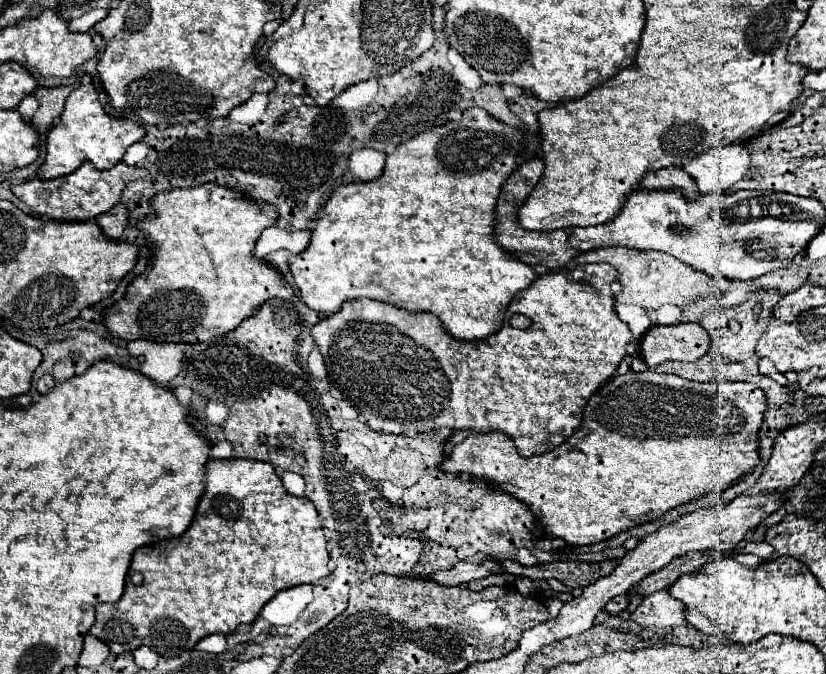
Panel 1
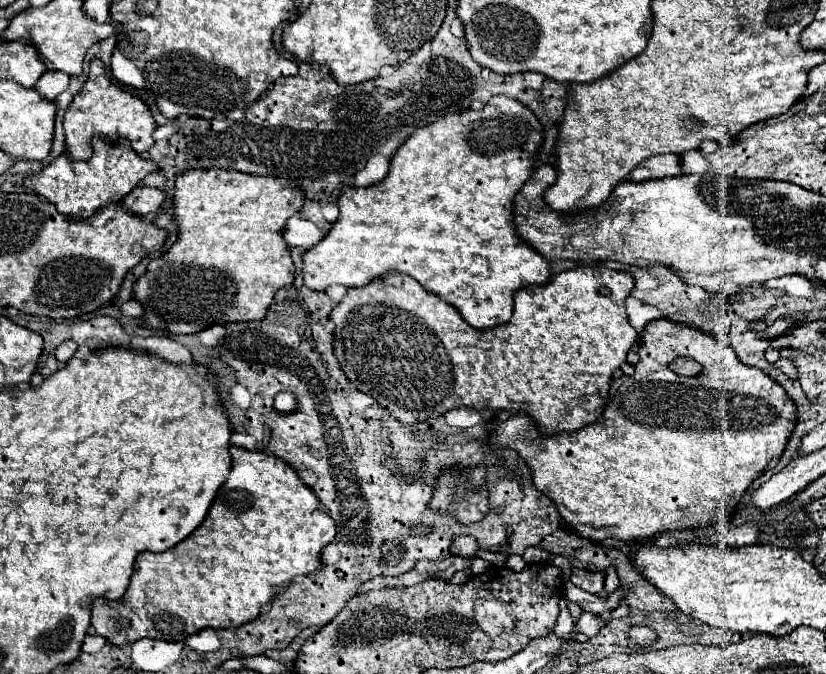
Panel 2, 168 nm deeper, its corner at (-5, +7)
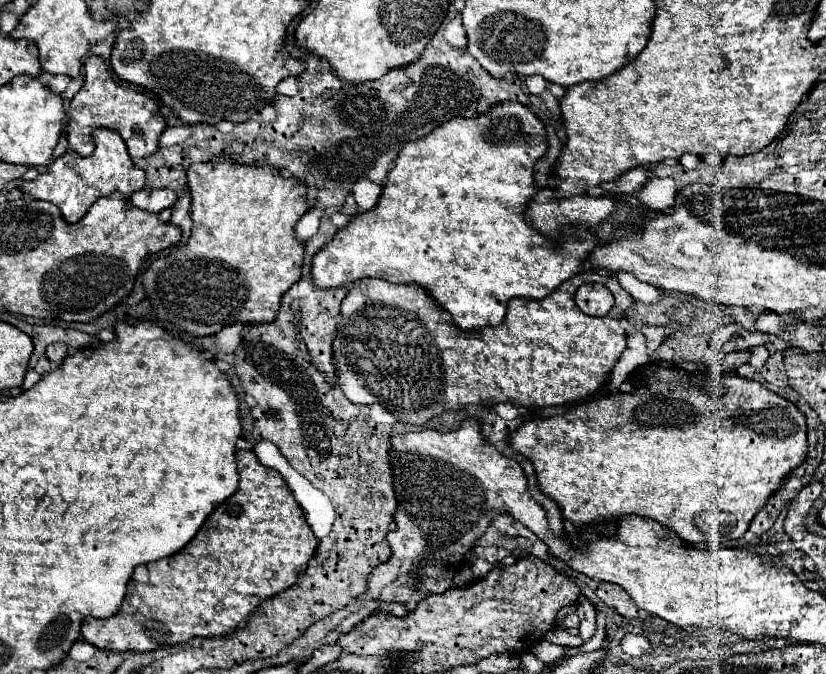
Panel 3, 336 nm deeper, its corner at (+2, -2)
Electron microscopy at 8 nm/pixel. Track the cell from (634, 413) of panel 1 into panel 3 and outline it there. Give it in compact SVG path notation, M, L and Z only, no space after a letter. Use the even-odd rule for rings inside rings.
M654 365L642 375L640 383L652 383L652 393L658 395L640 397L634 389L632 393L580 403L566 415L526 421L510 437L510 445L532 461L540 489L560 505L562 515L576 529L590 523L608 529L622 515L640 515L670 527L682 541L692 545L726 545L742 537L754 515L786 477L804 463L808 453L804 413L792 401L740 375L722 377L728 391L720 401L704 395L702 381L692 379L682 369Z

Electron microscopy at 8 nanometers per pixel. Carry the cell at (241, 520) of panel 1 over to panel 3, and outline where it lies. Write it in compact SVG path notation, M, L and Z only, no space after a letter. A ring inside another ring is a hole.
M238 451L238 471L240 471L240 487L238 487L238 491L236 491L230 499L226 499L224 505L220 505L220 507L216 509L216 513L212 513L212 515L204 521L204 525L200 527L200 531L196 533L196 537L194 537L182 551L174 553L172 557L166 557L166 559L160 559L160 561L156 561L156 563L146 565L146 567L148 567L148 573L150 573L150 581L148 581L148 583L136 583L136 581L130 581L130 583L128 583L128 589L126 589L126 597L124 597L124 601L122 601L122 607L120 607L120 611L118 611L114 617L104 619L104 621L98 621L98 619L94 619L94 617L86 617L86 619L82 621L82 637L84 637L88 643L96 645L98 649L110 649L110 651L116 651L116 653L122 653L122 651L140 651L140 653L142 653L142 651L160 649L162 645L186 643L188 639L194 639L194 637L222 637L222 635L232 633L240 623L244 623L244 621L252 615L252 611L254 611L264 599L268 599L268 597L272 597L272 595L276 595L276 593L282 593L282 591L286 591L288 587L292 587L292 585L296 583L296 579L298 579L298 569L302 569L302 567L306 569L306 565L308 565L308 561L314 557L314 551L316 551L316 545L318 545L318 541L316 541L316 537L314 537L310 525L306 523L304 511L302 511L300 505L296 503L296 499L294 499L292 491L288 489L286 481L282 479L282 475L280 475L276 469L264 467L264 465L258 461L258 457L256 457L254 451Z

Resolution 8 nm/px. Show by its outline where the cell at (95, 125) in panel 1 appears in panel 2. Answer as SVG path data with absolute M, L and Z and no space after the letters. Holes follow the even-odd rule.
M101 60L91 62L91 70L87 76L87 82L79 90L79 94L73 98L65 112L63 120L65 128L65 148L67 156L75 160L89 160L91 158L91 138L101 136L111 144L117 144L119 140L127 138L137 154L149 150L153 146L153 130L157 128L155 118L151 116L149 108L133 94L125 92L117 84L111 82L111 78L105 74L105 66Z

